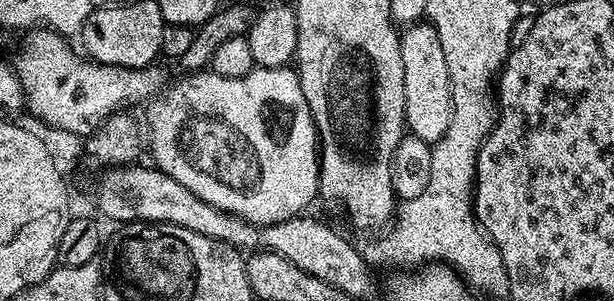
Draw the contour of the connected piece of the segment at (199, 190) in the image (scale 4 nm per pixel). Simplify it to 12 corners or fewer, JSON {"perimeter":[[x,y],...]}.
{"perimeter":[[298,72],[183,75],[154,168],[257,226],[319,197]]}

